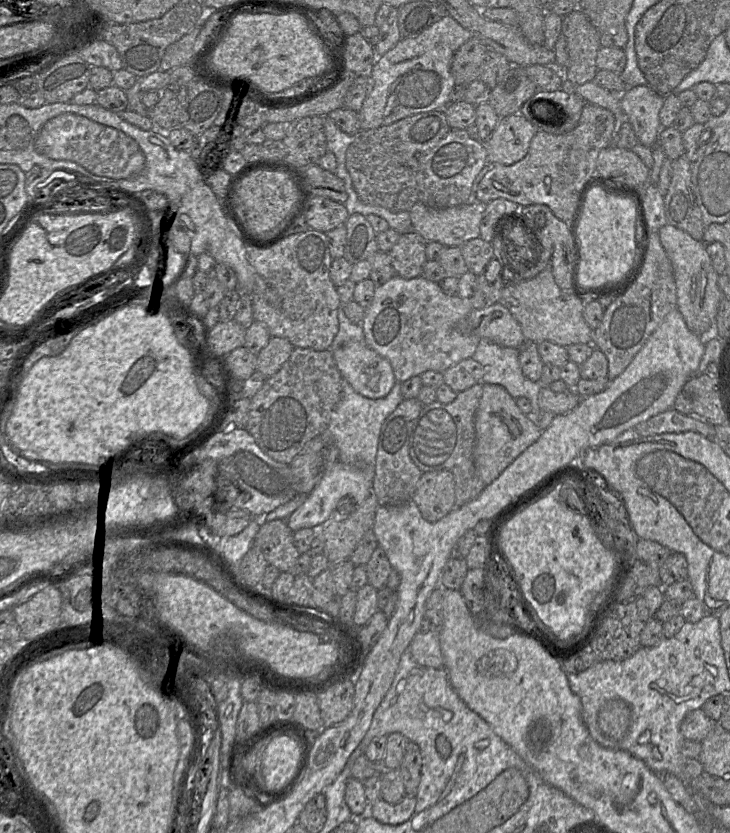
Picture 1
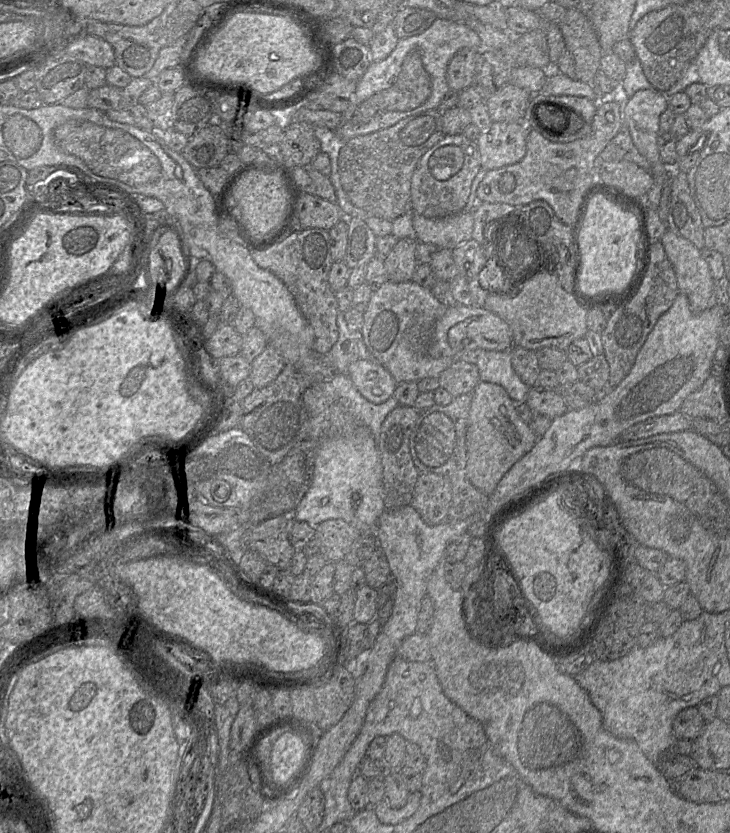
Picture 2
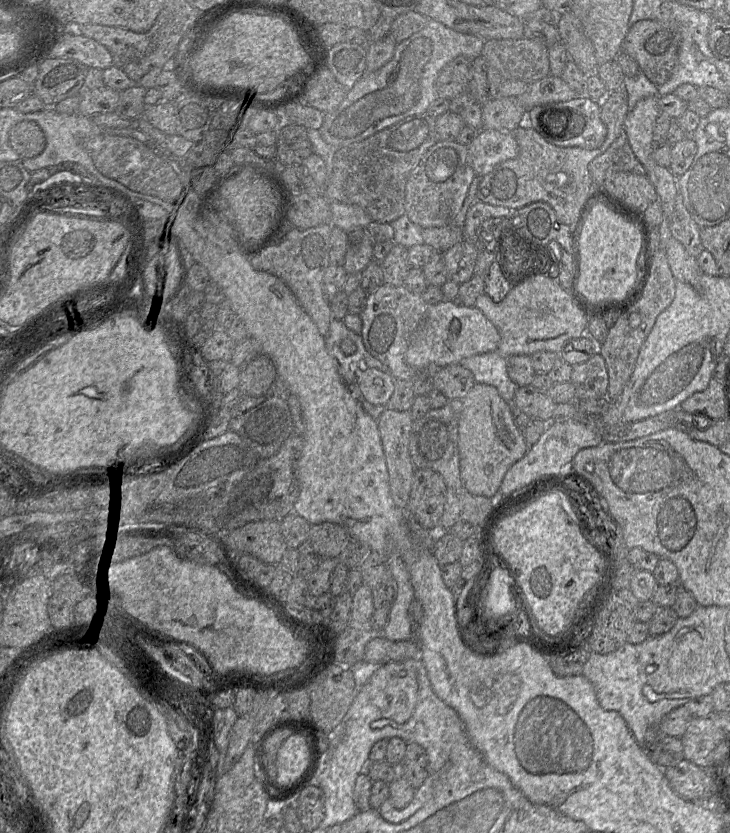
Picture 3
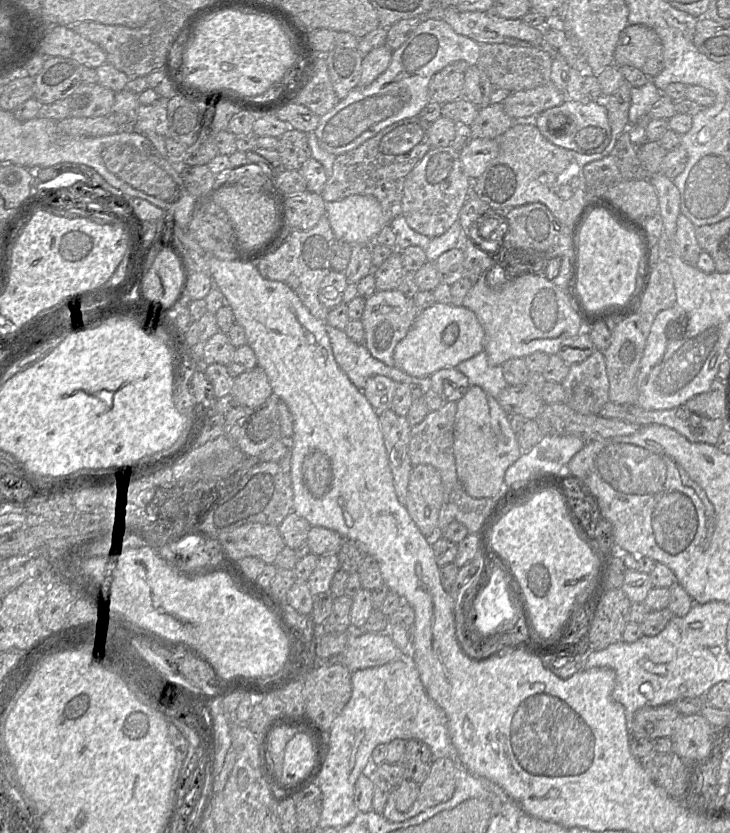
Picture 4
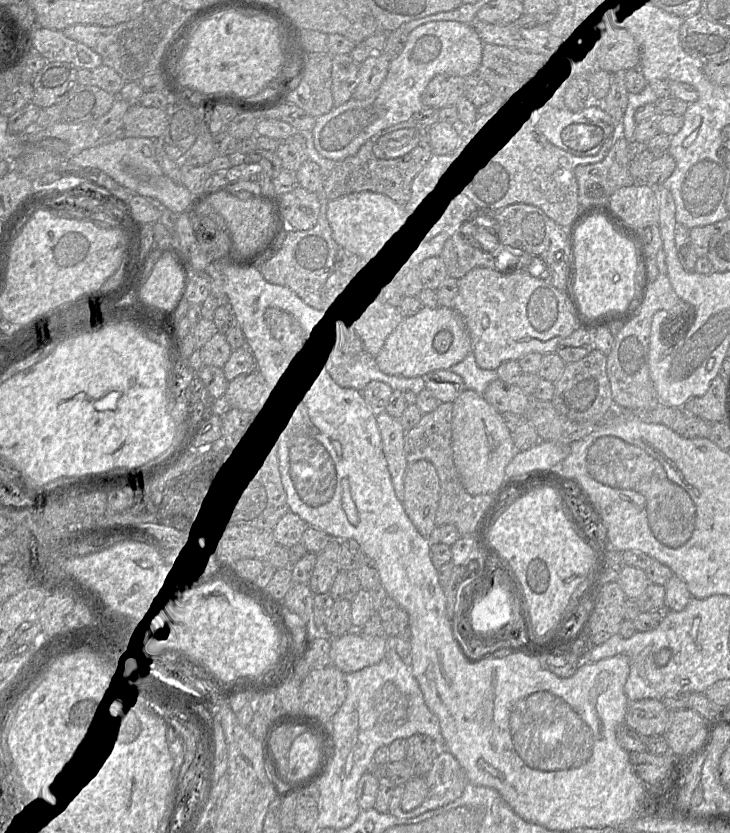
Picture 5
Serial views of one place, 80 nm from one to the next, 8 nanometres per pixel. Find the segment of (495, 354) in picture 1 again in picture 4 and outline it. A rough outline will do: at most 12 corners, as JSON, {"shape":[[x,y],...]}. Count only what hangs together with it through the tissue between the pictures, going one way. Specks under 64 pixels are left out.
{"shape":[[484,351],[455,368],[494,398],[508,386]]}

